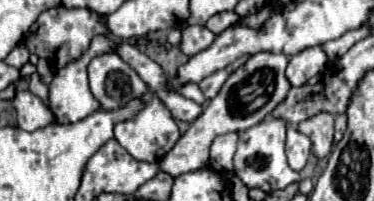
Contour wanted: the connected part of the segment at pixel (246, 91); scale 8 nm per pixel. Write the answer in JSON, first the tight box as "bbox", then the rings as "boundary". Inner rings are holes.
{"bbox":[159,53,291,177],"boundary":[[[275,53],[251,55],[247,63],[225,81],[217,97],[209,101],[209,107],[205,107],[201,117],[197,117],[191,123],[187,133],[181,135],[181,139],[173,145],[173,149],[159,159],[159,169],[171,177],[179,177],[181,173],[205,167],[209,163],[209,145],[217,135],[225,135],[231,131],[241,133],[261,123],[285,99],[287,91],[291,89],[291,83],[287,83],[285,77],[285,67],[287,67],[285,55]]]}

